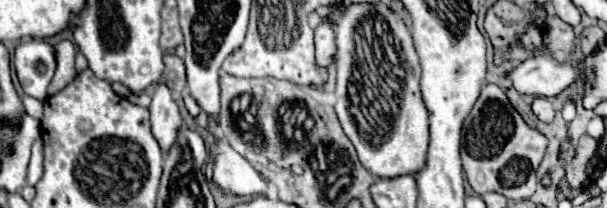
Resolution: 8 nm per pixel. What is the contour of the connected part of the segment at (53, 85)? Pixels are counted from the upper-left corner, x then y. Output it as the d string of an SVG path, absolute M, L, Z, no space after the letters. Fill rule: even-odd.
M62 39L58 45L54 45L54 53L56 53L56 73L48 85L48 95L62 91L70 83L70 79L74 79L78 73L74 67L76 49L70 41Z

